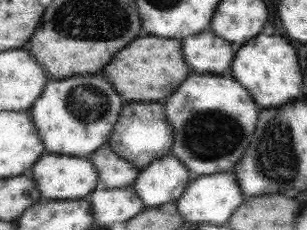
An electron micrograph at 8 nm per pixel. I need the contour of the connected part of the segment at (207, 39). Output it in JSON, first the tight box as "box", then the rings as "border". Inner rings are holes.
{"box":[180,29,236,76],"border":[[[206,29],[198,35],[184,37],[180,51],[190,71],[198,75],[208,73],[208,75],[222,76],[228,72],[236,47],[212,35],[212,32]]]}

